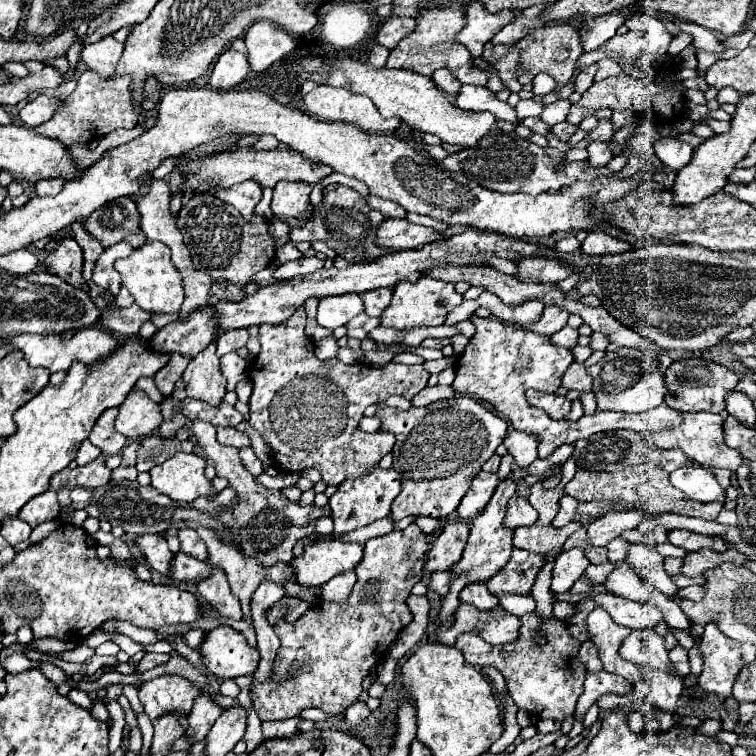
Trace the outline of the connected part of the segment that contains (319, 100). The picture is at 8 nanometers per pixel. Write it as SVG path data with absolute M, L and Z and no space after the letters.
M318 85L304 97L304 105L320 121L344 121L362 131L394 131L400 125L398 117L382 117L368 97L342 87Z

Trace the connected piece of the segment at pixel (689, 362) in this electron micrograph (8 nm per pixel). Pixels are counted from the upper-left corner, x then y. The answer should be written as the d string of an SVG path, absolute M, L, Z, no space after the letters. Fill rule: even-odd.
M686 359L686 361L676 361L664 375L666 387L670 393L666 393L666 405L676 409L676 411L686 411L686 413L698 413L698 411L712 411L720 413L726 409L726 393L732 391L738 383L738 375L722 365L716 363L706 363L702 359Z

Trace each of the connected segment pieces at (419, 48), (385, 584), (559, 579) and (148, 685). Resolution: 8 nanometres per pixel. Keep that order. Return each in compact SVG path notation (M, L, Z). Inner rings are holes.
M440 7L440 9L424 9L420 11L420 17L416 19L416 31L402 39L396 49L392 49L386 67L398 67L398 69L412 69L420 75L430 77L436 69L446 67L452 71L452 75L464 85L480 85L484 87L488 83L488 71L476 69L470 65L470 51L456 41L456 33L464 27L464 9L462 7Z
M414 523L400 533L392 531L388 535L368 539L364 545L364 559L360 561L360 567L356 567L358 581L346 601L320 601L296 623L280 621L274 627L280 637L280 649L272 665L272 679L268 679L266 683L256 683L250 693L254 711L262 721L296 717L306 707L322 709L326 715L340 715L360 697L364 677L370 675L372 667L386 655L398 633L412 621L406 597L410 595L410 589L422 579L422 561L428 553L428 547L428 535L422 533L420 527L414 527Z
M574 547L570 551L562 551L552 569L552 593L566 593L580 579L584 569L590 565L584 551Z
M162 675L142 683L138 697L146 715L150 719L158 719L166 713L188 715L198 693L198 687L194 687L188 679L178 675Z

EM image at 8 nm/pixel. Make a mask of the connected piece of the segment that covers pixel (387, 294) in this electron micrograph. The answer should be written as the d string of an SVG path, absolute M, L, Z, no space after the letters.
M375 289L360 294L364 303L364 312L370 317L380 317L388 303L392 301L392 289Z

